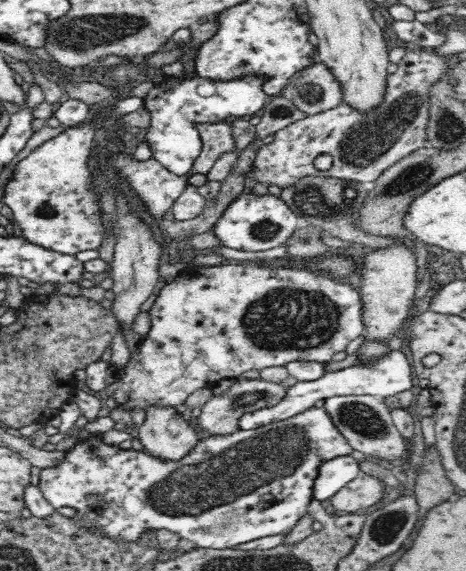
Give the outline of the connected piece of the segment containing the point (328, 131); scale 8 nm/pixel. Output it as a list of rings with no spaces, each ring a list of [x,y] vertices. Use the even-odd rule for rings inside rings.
[[[400,42],[400,46],[408,48],[409,52],[398,62],[398,71],[386,76],[381,103],[363,111],[342,103],[322,114],[304,117],[285,126],[257,146],[259,152],[252,170],[256,179],[267,186],[276,184],[282,188],[308,175],[373,182],[400,159],[427,148],[428,91],[434,82],[444,79],[450,68],[444,58],[434,54],[434,49]],[[319,156],[332,158],[328,170],[319,170],[314,165]]]

